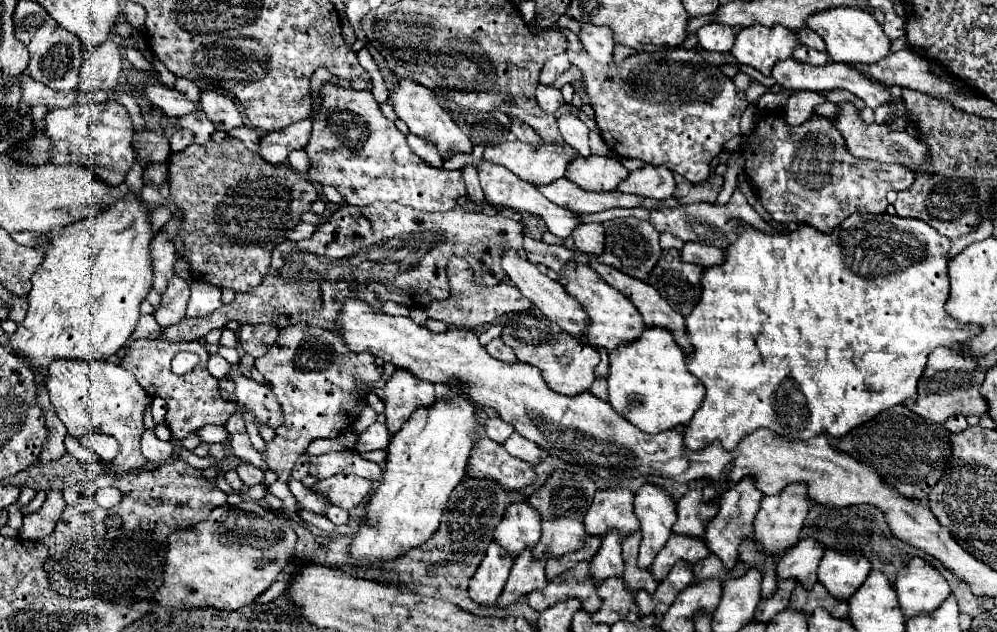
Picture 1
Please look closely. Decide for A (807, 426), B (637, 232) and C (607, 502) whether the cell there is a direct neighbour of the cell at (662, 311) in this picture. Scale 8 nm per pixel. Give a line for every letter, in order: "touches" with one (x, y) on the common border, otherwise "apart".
A: touches (688, 337)
B: touches (618, 270)
C: apart

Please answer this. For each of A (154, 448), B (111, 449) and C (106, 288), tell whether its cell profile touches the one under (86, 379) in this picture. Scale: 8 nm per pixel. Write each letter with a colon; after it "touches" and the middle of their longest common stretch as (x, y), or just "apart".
A: touches (139, 448)
B: touches (106, 434)
C: touches (75, 358)

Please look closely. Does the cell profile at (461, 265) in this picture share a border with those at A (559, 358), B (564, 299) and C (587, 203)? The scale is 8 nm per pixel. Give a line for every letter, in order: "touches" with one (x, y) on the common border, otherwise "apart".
A: touches (520, 312)
B: touches (521, 292)
C: apart

